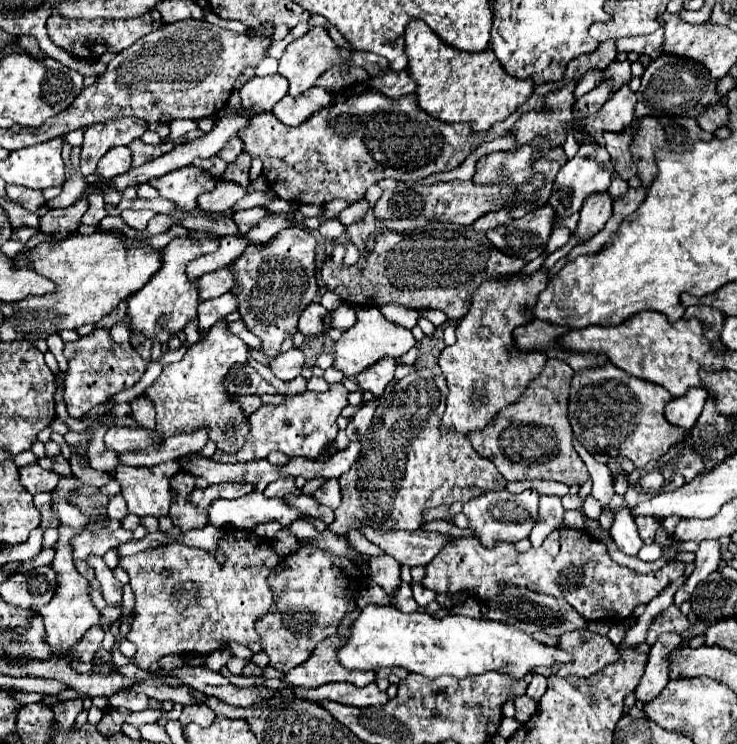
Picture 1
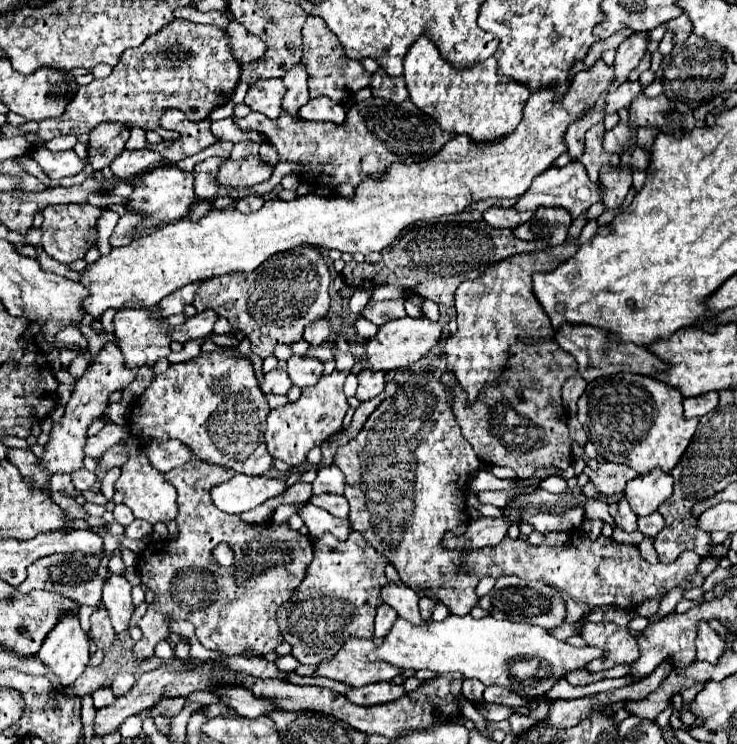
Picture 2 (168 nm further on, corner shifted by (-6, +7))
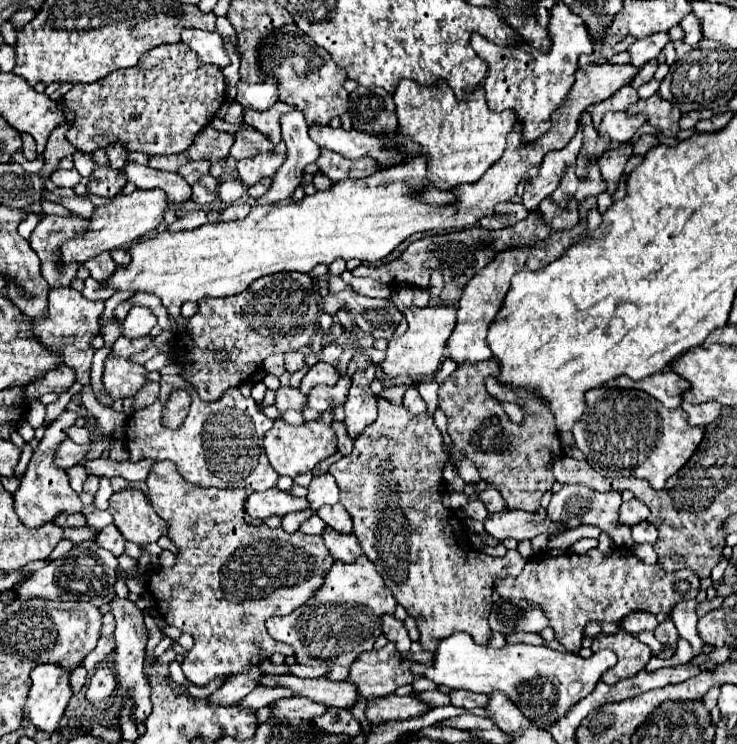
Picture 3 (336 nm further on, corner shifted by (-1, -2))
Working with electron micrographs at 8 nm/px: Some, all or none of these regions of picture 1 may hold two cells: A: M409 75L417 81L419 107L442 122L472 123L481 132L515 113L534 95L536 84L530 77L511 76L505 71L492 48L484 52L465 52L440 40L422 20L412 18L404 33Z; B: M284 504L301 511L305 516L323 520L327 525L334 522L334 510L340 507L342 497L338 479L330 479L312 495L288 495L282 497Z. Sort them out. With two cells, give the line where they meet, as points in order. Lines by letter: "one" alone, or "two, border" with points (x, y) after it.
A: one
B: two, border (312, 494), (318, 501), (333, 511)

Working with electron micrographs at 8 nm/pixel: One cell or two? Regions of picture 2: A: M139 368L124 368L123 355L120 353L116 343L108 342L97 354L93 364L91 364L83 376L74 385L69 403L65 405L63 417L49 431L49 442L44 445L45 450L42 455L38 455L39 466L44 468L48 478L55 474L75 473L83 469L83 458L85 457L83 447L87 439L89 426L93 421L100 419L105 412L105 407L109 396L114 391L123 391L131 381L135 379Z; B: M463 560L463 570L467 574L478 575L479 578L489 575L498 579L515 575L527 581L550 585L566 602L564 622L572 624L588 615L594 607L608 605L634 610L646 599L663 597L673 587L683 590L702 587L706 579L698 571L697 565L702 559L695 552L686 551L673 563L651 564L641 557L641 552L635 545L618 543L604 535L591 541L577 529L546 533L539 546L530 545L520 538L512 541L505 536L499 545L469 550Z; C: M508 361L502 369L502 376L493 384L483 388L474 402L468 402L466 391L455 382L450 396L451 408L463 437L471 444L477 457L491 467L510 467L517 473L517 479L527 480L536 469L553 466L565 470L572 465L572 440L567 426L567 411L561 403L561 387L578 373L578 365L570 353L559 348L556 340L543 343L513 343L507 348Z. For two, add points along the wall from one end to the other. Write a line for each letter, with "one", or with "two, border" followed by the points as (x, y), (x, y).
A: one
B: one
C: one

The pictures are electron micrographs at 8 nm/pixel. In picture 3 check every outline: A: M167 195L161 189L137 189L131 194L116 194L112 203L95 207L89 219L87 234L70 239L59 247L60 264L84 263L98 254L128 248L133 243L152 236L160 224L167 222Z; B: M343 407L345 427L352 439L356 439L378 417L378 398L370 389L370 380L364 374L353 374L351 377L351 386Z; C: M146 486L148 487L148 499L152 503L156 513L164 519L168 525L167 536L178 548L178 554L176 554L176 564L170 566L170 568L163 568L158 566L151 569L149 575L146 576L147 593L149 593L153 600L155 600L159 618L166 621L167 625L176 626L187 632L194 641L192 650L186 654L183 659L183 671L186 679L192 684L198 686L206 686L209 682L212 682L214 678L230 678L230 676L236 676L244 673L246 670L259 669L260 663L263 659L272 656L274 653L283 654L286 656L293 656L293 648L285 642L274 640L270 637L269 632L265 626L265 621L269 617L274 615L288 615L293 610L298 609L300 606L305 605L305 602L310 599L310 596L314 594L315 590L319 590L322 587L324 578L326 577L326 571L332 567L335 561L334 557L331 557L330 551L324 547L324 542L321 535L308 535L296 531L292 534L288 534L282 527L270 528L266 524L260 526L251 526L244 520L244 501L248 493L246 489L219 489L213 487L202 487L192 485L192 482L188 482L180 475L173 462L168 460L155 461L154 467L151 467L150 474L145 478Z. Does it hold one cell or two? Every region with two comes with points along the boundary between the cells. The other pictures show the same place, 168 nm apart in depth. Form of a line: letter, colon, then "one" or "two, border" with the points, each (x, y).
A: one
B: one
C: one

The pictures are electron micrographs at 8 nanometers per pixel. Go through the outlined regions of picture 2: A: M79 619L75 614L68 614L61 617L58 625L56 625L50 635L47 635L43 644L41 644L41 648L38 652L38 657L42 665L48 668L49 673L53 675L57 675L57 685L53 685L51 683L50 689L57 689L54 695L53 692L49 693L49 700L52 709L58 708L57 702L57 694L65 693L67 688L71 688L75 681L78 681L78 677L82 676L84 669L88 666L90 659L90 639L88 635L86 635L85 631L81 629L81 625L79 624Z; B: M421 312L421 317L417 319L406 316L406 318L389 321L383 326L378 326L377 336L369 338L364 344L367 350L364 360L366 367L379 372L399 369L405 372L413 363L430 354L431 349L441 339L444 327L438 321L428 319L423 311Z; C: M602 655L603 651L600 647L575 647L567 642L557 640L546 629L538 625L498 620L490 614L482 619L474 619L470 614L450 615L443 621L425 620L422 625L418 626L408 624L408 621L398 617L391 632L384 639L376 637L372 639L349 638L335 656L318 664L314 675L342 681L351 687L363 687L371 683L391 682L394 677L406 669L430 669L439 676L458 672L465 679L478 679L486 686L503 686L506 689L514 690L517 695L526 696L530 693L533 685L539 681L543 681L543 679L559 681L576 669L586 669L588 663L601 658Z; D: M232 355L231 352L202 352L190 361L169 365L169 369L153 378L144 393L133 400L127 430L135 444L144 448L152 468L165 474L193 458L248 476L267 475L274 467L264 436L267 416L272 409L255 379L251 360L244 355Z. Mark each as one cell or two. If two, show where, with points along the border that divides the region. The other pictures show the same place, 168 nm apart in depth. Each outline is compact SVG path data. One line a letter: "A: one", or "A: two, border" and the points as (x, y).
A: one
B: one
C: two, border (384, 639), (368, 656), (373, 660), (380, 659), (394, 664), (402, 670)
D: two, border (143, 447), (152, 440), (176, 439), (187, 447), (194, 457)

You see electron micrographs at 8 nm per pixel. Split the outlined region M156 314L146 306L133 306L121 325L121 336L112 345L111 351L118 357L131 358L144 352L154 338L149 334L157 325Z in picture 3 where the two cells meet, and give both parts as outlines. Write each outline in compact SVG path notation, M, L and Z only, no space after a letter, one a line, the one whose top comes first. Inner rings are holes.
M133 306L121 325L121 336L139 338L157 325L156 314L146 306Z
M145 334L139 338L120 336L112 345L111 351L118 355L118 357L131 358L135 354L144 352L152 342L154 342L154 338L150 334Z

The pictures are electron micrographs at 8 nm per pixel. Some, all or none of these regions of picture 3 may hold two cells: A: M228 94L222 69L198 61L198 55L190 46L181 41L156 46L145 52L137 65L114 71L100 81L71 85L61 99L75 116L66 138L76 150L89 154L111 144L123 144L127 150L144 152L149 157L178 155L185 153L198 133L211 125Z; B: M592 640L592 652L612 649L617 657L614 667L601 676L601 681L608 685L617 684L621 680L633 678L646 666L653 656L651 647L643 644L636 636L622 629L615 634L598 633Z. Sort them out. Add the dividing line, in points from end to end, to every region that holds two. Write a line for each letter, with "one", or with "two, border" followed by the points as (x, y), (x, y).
A: one
B: one

